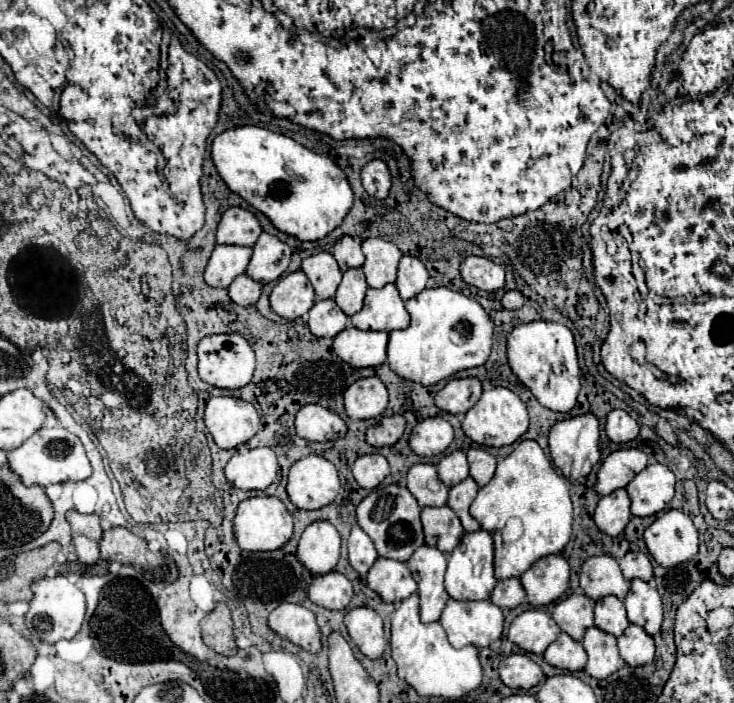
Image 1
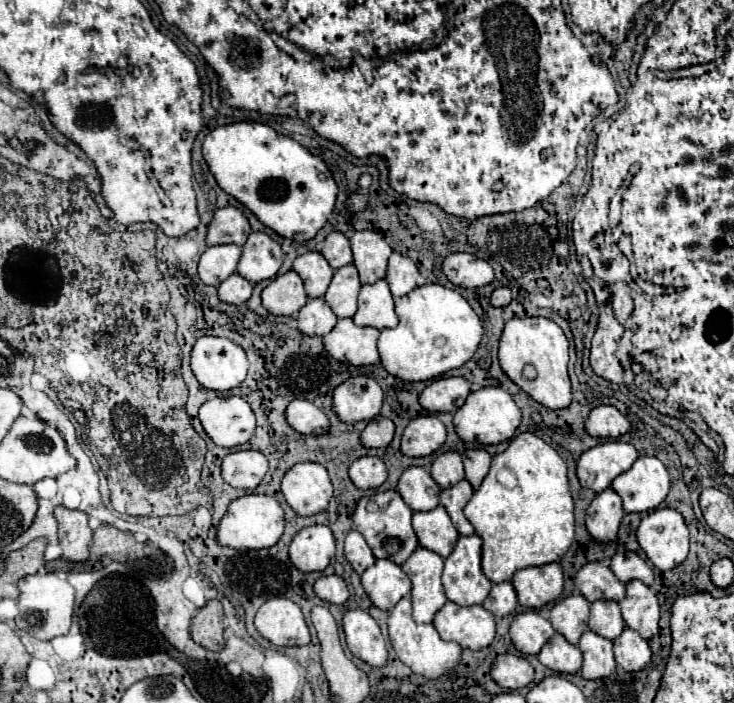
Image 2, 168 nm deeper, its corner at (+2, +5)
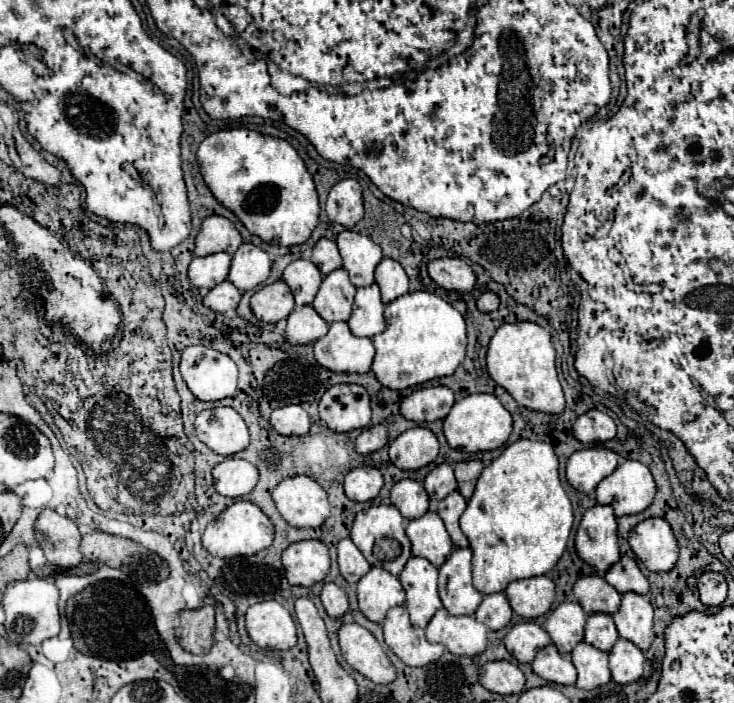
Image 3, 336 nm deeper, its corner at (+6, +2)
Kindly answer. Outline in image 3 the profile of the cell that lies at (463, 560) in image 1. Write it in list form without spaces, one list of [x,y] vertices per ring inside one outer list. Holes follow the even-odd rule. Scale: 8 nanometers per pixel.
[[[457,547],[439,567],[439,597],[451,615],[473,615],[483,595],[471,583],[471,549]]]

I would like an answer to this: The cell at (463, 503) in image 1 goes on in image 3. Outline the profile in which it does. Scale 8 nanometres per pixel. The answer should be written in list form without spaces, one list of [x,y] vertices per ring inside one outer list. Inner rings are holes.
[[[459,491],[449,493],[445,499],[441,499],[437,503],[437,513],[443,519],[453,545],[457,545],[457,547],[467,547],[469,545],[467,537],[463,535],[463,531],[459,527],[459,517],[465,511],[465,507],[467,507],[467,501]]]

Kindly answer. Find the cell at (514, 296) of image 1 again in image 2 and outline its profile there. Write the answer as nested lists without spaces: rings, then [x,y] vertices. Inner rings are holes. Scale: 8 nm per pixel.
[[[497,288],[493,294],[491,294],[491,304],[495,308],[501,308],[501,306],[507,306],[511,302],[511,290],[509,288]]]

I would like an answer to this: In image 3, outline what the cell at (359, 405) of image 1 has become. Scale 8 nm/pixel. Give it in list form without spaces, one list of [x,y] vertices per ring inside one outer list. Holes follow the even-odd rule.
[[[355,383],[333,385],[319,401],[319,417],[331,431],[351,431],[371,423],[371,399],[365,387]]]

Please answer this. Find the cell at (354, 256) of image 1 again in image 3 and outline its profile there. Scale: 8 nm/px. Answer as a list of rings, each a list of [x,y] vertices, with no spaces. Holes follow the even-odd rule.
[[[319,239],[317,245],[313,247],[311,261],[319,267],[319,271],[323,275],[327,275],[327,273],[331,273],[343,265],[341,253],[339,253],[337,243],[333,239]]]

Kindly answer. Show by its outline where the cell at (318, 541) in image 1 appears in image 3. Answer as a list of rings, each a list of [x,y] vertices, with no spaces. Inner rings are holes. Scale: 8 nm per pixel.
[[[319,539],[297,541],[283,551],[283,567],[291,585],[311,587],[329,573],[329,549]]]

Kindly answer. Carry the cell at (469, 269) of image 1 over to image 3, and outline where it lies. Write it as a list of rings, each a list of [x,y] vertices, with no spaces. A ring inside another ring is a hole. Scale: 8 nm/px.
[[[459,257],[435,259],[427,265],[427,271],[439,287],[451,291],[471,291],[477,281],[473,269]]]

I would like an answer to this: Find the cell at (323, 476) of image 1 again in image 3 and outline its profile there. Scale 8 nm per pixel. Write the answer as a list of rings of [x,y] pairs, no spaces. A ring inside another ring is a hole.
[[[309,475],[283,479],[273,491],[273,501],[281,517],[293,527],[319,527],[329,517],[327,493]]]

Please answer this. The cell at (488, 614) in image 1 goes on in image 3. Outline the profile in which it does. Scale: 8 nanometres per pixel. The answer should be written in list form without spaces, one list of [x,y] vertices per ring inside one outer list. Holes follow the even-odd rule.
[[[439,609],[425,627],[427,639],[445,645],[453,655],[479,655],[487,647],[487,627],[473,615],[455,617]]]

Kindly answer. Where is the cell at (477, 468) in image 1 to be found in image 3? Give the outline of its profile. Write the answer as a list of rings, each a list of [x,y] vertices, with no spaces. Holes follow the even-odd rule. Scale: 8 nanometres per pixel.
[[[479,459],[459,461],[455,465],[455,477],[459,483],[459,493],[465,499],[469,499],[473,495],[473,489],[475,489],[475,483],[477,483],[477,477],[481,475],[481,471],[483,471],[483,463]]]

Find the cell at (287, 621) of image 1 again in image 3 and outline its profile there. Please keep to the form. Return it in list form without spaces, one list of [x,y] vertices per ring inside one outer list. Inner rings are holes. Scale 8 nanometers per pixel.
[[[261,601],[249,607],[247,633],[261,649],[291,649],[297,645],[297,625],[277,601]]]

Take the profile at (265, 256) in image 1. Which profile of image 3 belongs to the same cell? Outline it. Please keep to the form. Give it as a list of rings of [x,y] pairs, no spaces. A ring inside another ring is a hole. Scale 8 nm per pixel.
[[[243,243],[237,253],[233,255],[231,261],[231,271],[229,271],[229,281],[241,289],[249,291],[257,285],[261,285],[271,273],[271,259],[267,251],[253,243]]]

